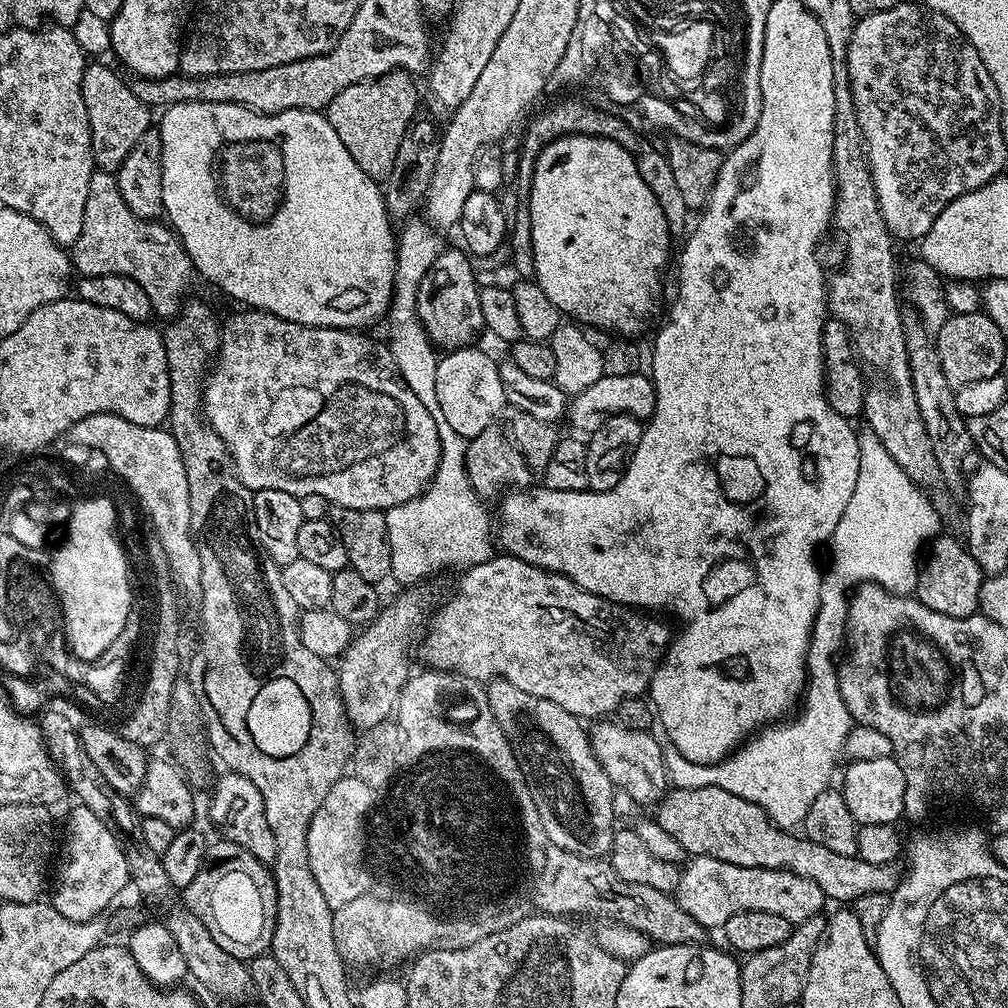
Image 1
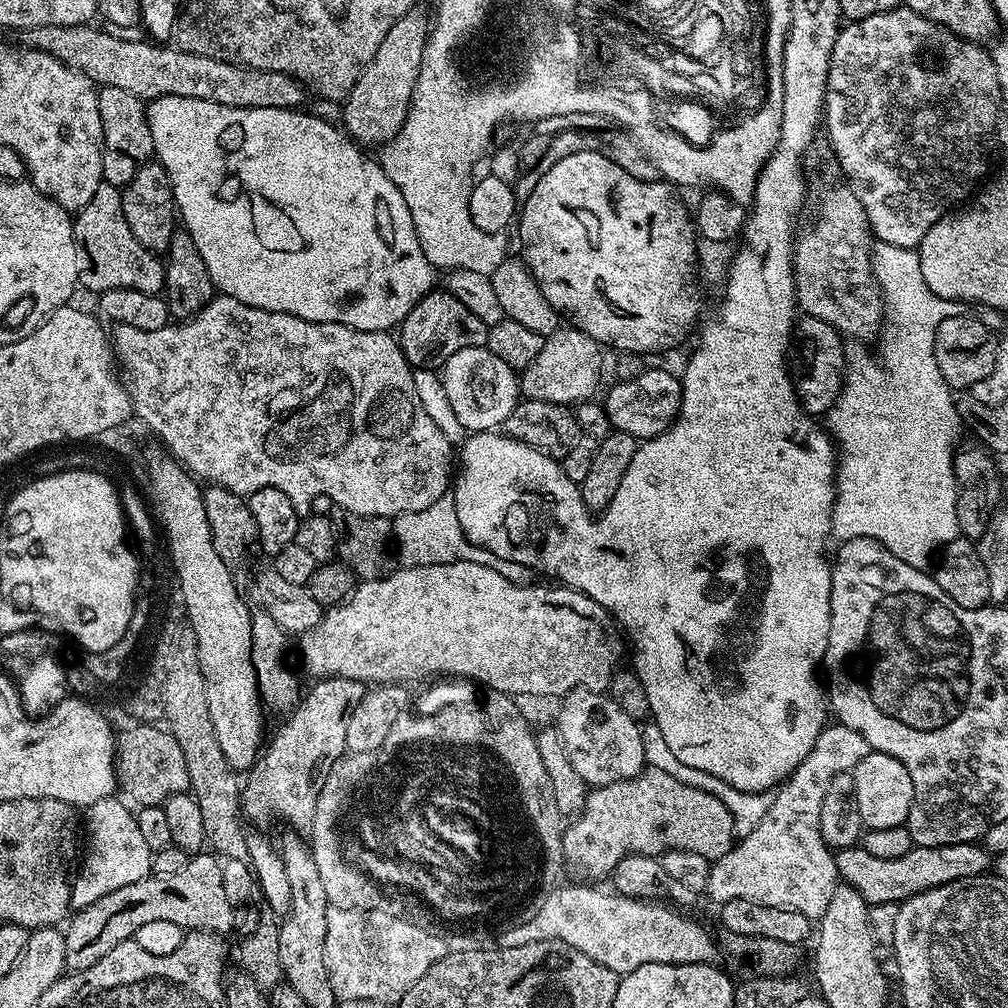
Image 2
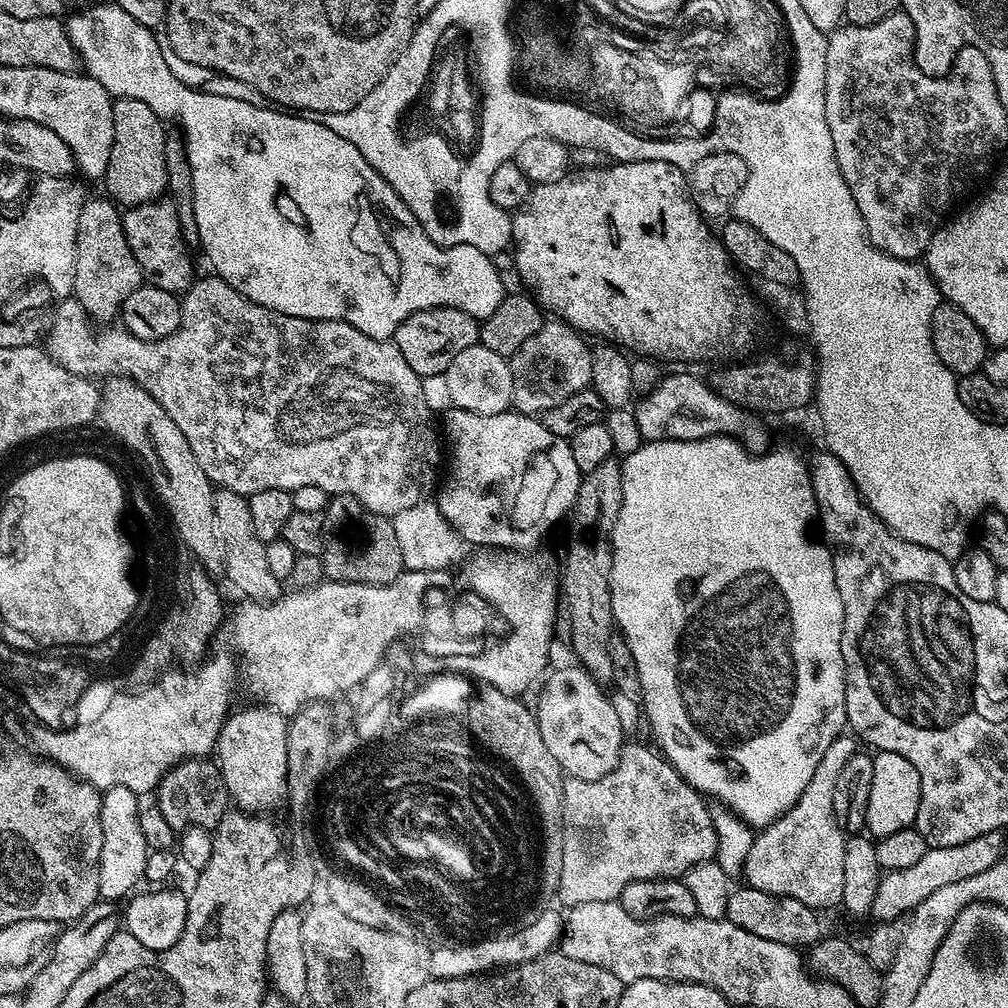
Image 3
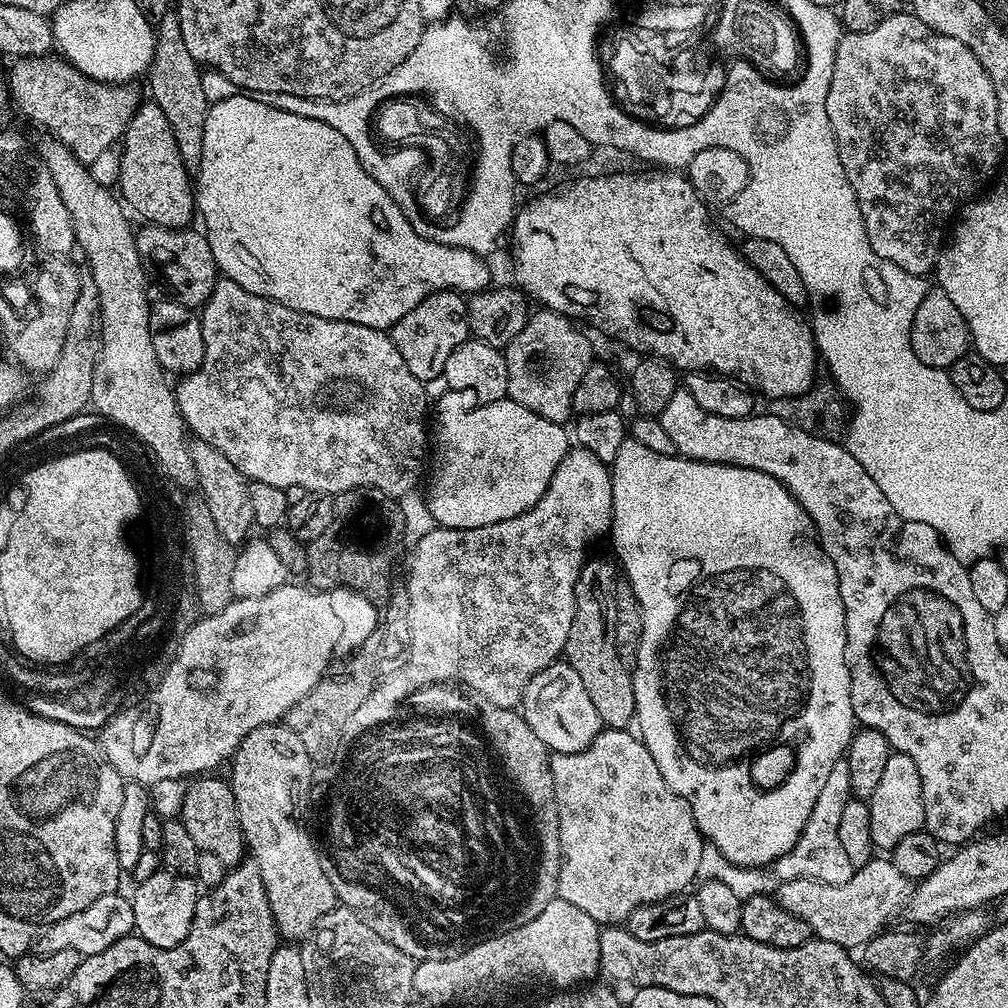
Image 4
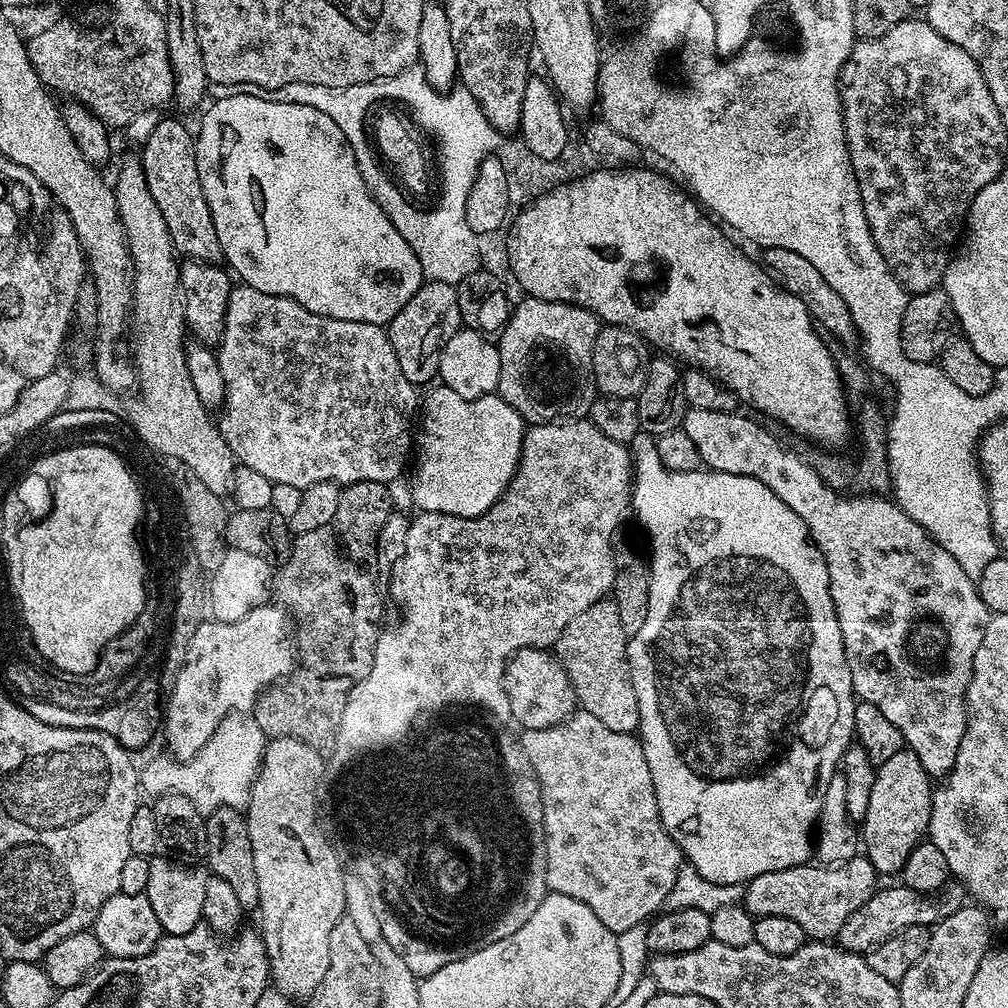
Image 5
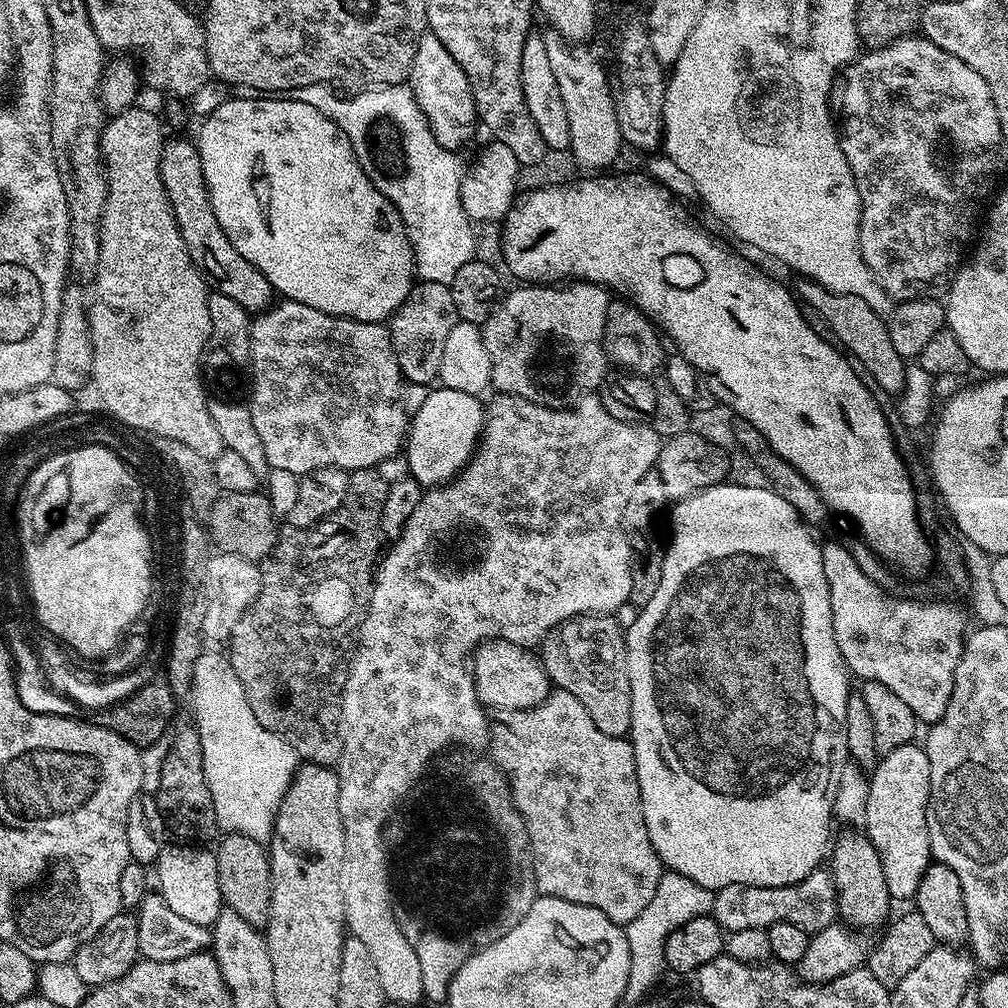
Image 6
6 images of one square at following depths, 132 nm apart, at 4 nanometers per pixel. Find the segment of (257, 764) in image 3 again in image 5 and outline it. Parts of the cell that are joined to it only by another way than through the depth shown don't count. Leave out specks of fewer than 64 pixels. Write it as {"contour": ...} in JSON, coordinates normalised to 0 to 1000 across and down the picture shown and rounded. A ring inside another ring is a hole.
{"contour":[[[292,732],[267,733],[244,803],[252,843],[252,867],[256,867],[256,924],[264,938],[269,975],[291,994],[309,992],[315,978],[319,978],[319,970],[323,970],[323,962],[327,959],[327,923],[343,909],[343,875],[338,873],[329,845],[321,841],[321,833],[313,829],[312,820],[312,804],[315,801],[313,789],[317,786],[321,762],[323,764],[322,751],[304,740],[304,736]]]}

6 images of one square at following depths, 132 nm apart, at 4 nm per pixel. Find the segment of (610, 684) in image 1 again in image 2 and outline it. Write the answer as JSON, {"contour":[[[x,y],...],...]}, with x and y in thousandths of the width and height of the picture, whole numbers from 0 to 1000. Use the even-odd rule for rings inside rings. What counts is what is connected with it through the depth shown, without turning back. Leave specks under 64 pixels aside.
{"contour":[[[450,557],[440,561],[409,563],[397,562],[388,566],[383,573],[378,575],[363,575],[354,578],[350,582],[348,591],[338,599],[330,599],[318,610],[315,621],[304,625],[297,632],[298,655],[302,658],[304,666],[310,673],[334,671],[335,673],[347,673],[357,675],[363,681],[376,681],[385,679],[400,680],[405,675],[417,675],[420,671],[440,671],[437,673],[459,673],[461,676],[473,675],[481,679],[481,684],[504,688],[509,692],[516,690],[553,690],[559,692],[572,683],[580,683],[586,687],[602,688],[603,679],[607,670],[613,666],[611,659],[621,647],[621,639],[617,634],[616,624],[607,611],[589,593],[585,593],[579,587],[573,587],[563,581],[548,581],[552,583],[539,583],[530,577],[512,578],[504,573],[493,571],[486,562],[478,562],[473,558]]]}

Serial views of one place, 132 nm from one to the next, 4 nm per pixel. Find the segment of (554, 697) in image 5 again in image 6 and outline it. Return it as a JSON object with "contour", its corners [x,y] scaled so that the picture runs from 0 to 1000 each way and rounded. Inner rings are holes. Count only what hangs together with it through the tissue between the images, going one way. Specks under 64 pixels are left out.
{"contour":[[[482,635],[472,640],[466,652],[466,666],[468,676],[472,678],[472,693],[481,703],[492,702],[493,707],[534,700],[546,686],[546,676],[542,665],[536,660],[535,650],[505,635]]]}

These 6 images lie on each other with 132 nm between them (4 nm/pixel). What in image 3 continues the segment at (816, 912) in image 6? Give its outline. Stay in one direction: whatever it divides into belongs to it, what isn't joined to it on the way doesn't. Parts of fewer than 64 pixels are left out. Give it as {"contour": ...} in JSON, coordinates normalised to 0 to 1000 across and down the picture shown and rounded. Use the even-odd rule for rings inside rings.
{"contour":[[[995,824],[974,827],[962,835],[954,835],[954,839],[941,841],[922,841],[911,854],[911,859],[903,859],[903,863],[887,863],[877,865],[873,870],[871,887],[865,896],[864,908],[873,915],[889,915],[900,910],[927,883],[935,883],[935,879],[942,879],[942,875],[954,875],[954,871],[966,871],[966,867],[974,867],[974,863],[982,863],[992,852],[997,850]]]}

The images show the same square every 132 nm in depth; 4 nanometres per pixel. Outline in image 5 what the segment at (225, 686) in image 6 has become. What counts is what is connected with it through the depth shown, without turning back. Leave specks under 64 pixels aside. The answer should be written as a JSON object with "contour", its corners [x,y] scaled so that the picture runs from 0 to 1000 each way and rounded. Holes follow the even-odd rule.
{"contour":[[[246,708],[226,710],[218,717],[216,724],[212,724],[212,728],[206,733],[204,740],[200,740],[196,744],[196,748],[191,754],[176,756],[174,753],[168,752],[157,763],[157,769],[159,769],[158,789],[164,790],[170,786],[181,788],[185,792],[188,792],[188,796],[192,796],[192,800],[199,808],[205,808],[217,802],[245,803],[246,793],[250,787],[250,778],[258,766],[259,756],[262,755],[263,741],[264,731],[254,713]]]}

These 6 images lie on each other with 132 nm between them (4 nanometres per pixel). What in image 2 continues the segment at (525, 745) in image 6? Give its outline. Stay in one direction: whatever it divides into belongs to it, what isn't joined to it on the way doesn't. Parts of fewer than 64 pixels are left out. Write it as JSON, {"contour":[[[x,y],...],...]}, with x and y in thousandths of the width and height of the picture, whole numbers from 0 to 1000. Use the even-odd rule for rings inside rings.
{"contour":[[[643,760],[629,772],[588,781],[580,789],[579,799],[575,801],[575,805],[571,807],[566,816],[561,820],[558,848],[561,855],[575,868],[572,870],[583,875],[595,875],[598,869],[599,872],[606,870],[609,859],[613,859],[613,855],[617,855],[617,851],[625,847],[653,851],[668,841],[685,843],[685,847],[696,847],[696,851],[705,855],[716,851],[716,847],[725,843],[730,832],[724,804],[720,804],[720,800],[716,800],[712,792],[688,780],[681,780],[675,775],[674,770],[661,768],[658,760],[651,760],[651,762]]]}

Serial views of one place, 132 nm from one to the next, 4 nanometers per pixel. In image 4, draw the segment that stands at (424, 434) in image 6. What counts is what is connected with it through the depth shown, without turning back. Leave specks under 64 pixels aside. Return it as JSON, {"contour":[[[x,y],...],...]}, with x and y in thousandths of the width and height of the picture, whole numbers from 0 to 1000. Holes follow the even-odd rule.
{"contour":[[[440,387],[434,397],[432,394],[431,413],[432,409],[433,426],[428,426],[427,440],[431,448],[433,444],[433,461],[423,497],[432,519],[438,524],[477,524],[526,506],[538,494],[556,455],[565,446],[564,430],[563,433],[557,422],[518,405],[507,395],[478,401],[470,400],[469,394],[459,389]]]}

